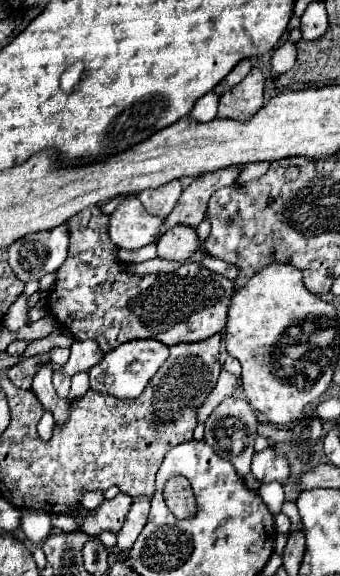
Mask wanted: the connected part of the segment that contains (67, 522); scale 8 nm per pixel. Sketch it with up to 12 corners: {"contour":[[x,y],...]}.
{"contour":[[53,514],[51,522],[63,532],[79,528],[69,514]]}

